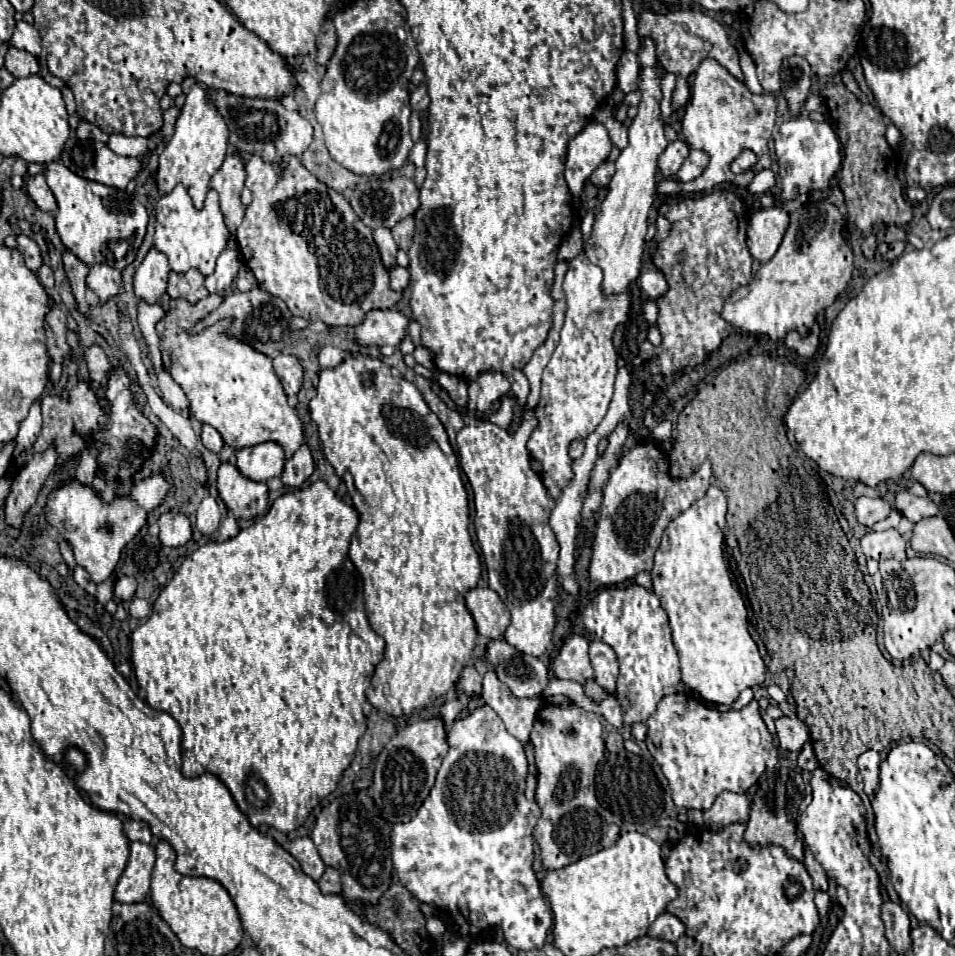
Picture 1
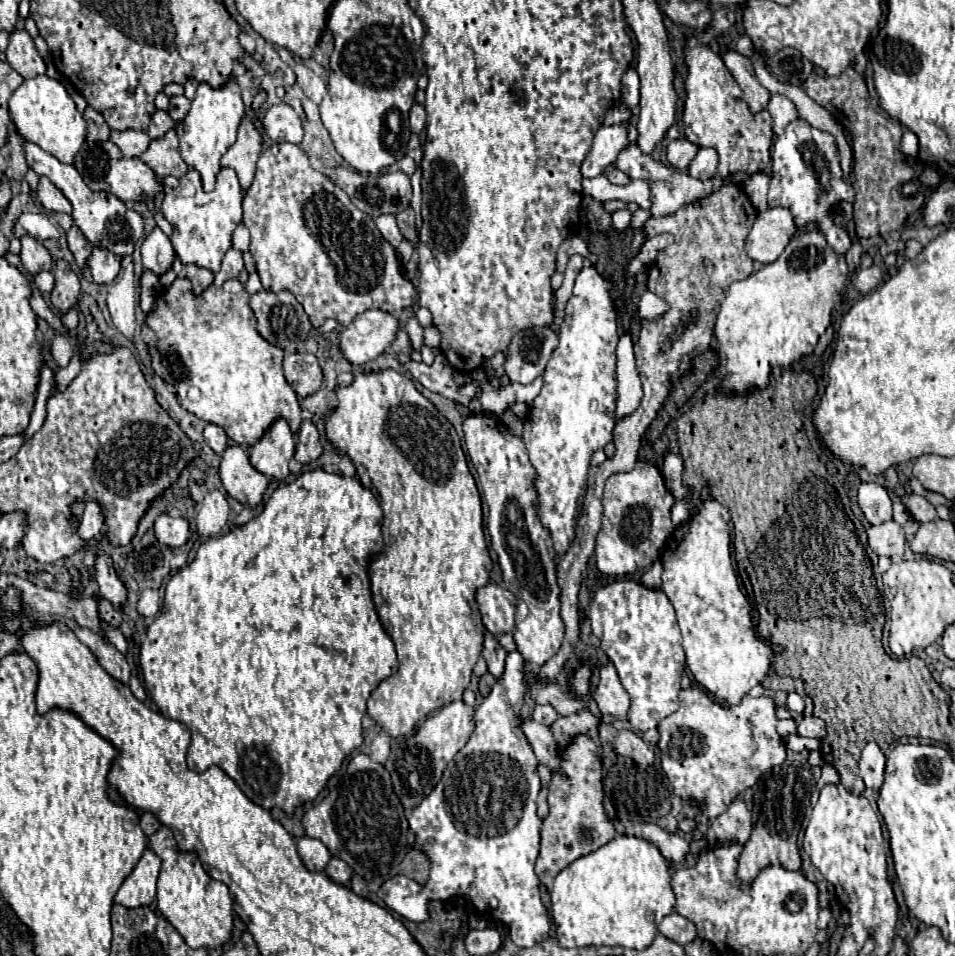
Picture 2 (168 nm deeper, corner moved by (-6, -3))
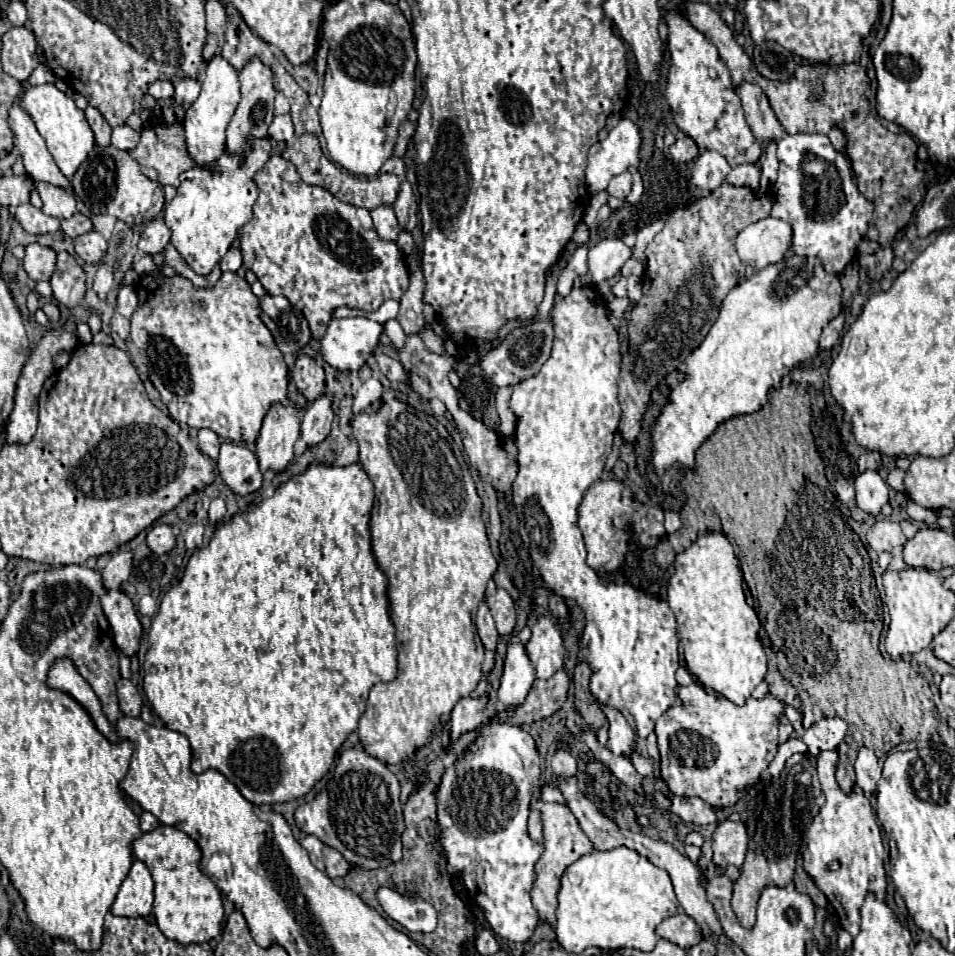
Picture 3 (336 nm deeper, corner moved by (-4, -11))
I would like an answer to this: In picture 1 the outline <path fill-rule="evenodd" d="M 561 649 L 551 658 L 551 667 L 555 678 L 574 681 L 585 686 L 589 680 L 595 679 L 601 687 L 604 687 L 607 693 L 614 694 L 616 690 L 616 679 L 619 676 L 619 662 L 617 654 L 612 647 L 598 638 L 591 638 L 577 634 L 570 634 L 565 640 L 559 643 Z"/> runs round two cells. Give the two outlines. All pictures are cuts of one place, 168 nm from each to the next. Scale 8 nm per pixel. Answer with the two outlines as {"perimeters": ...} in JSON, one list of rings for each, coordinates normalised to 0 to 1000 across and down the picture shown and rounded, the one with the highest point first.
{"perimeters":[[[[597,663],[585,675],[585,683],[579,683],[577,698],[581,709],[601,712],[613,718],[613,714],[622,710],[622,701],[616,685],[617,666]]],[[[626,667],[616,672],[616,685],[622,701],[622,710],[636,725],[643,726],[648,707],[648,692],[641,677]]]]}

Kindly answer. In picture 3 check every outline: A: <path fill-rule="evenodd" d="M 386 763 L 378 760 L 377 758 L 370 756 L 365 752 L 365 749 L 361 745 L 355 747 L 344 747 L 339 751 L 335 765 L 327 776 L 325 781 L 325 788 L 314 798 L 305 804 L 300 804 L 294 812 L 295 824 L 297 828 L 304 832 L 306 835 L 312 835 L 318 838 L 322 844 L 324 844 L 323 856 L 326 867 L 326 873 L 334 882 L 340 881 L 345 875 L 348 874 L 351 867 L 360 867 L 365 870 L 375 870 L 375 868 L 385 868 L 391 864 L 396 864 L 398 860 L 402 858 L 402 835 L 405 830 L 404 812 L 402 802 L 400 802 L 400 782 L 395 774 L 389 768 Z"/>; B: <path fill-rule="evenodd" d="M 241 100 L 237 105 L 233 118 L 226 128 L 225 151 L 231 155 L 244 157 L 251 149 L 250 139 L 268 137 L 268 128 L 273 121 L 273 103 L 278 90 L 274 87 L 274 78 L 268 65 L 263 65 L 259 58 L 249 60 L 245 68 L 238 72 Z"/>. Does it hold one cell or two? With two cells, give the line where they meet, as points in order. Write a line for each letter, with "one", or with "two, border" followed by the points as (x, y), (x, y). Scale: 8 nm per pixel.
A: two, border (324, 846), (328, 845), (336, 849), (352, 866)
B: one

